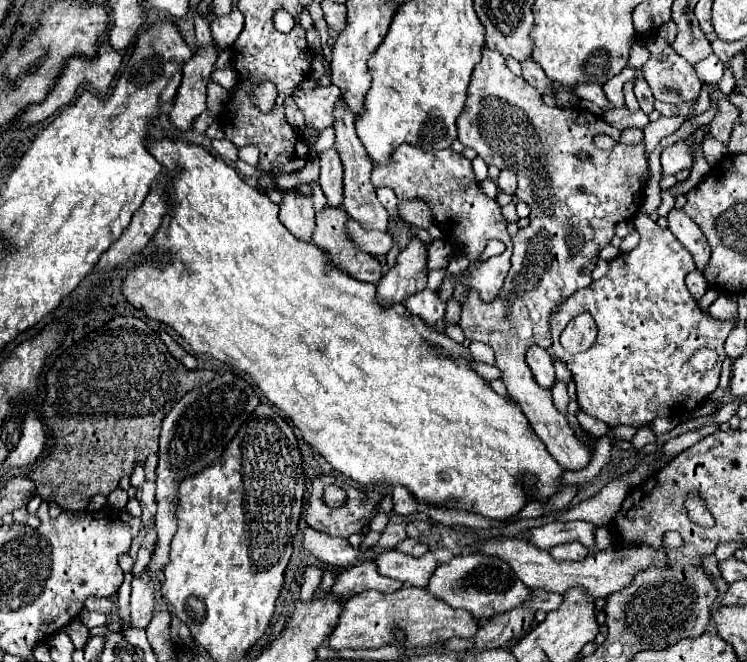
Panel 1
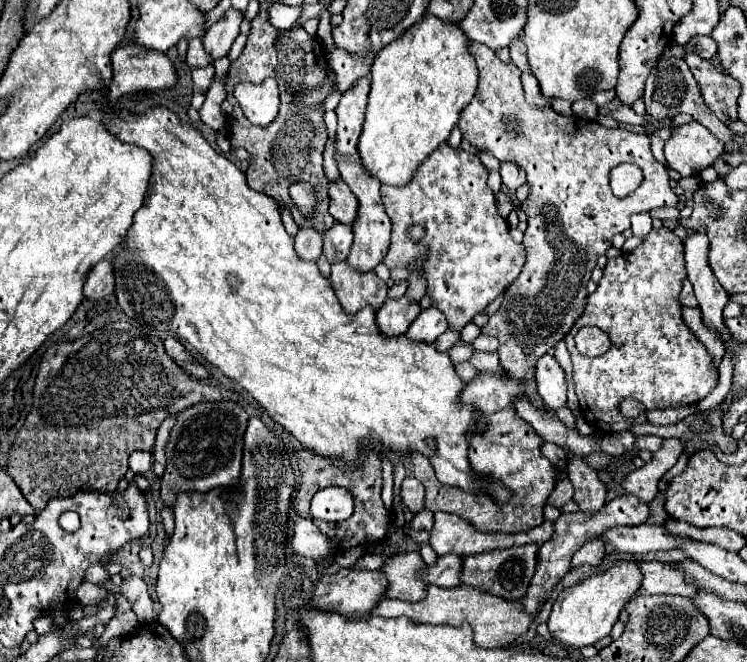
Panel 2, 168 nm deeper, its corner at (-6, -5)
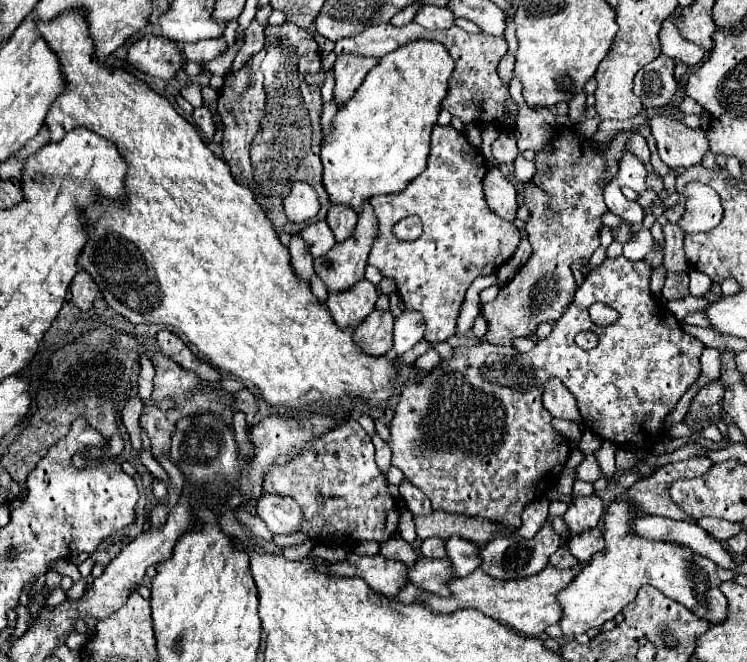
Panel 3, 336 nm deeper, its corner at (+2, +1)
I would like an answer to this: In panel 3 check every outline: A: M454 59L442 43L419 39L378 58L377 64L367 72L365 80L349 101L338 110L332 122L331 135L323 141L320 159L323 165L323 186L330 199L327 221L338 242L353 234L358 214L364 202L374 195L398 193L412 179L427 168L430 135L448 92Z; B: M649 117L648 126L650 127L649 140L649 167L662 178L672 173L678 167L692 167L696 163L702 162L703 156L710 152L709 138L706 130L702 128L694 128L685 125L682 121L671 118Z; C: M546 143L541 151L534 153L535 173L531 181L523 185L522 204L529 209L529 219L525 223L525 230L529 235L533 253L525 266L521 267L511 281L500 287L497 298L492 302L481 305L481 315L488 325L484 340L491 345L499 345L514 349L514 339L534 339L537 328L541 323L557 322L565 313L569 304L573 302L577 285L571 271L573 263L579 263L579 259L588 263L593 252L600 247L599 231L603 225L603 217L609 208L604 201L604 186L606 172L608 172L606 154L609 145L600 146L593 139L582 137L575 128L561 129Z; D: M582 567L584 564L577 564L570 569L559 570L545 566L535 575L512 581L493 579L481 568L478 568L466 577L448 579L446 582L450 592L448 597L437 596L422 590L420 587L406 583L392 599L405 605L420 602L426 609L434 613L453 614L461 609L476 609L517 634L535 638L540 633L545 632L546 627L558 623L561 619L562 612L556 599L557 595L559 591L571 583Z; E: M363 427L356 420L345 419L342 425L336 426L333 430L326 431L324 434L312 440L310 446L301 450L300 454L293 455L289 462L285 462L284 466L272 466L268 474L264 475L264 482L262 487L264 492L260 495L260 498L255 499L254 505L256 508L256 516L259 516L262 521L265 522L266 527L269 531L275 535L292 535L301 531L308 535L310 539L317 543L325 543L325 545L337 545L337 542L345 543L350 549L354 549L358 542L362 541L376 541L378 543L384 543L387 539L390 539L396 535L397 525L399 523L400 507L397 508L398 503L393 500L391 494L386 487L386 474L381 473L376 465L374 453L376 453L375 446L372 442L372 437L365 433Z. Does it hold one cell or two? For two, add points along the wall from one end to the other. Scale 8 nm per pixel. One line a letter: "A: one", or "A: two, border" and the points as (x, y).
A: two, border (330, 202), (348, 205), (358, 213)
B: two, border (651, 139), (655, 142), (658, 156), (672, 170)
C: one
D: one
E: two, border (264, 492), (286, 495), (297, 503), (303, 516), (300, 530)

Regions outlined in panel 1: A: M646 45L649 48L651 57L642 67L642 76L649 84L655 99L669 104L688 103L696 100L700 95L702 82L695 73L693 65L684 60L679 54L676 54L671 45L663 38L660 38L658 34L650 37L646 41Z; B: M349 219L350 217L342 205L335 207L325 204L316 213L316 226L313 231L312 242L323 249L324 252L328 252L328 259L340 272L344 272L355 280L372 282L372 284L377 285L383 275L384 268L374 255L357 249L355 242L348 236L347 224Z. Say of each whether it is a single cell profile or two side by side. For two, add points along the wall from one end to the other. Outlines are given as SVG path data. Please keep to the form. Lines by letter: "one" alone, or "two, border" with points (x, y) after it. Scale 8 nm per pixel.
A: one
B: one

